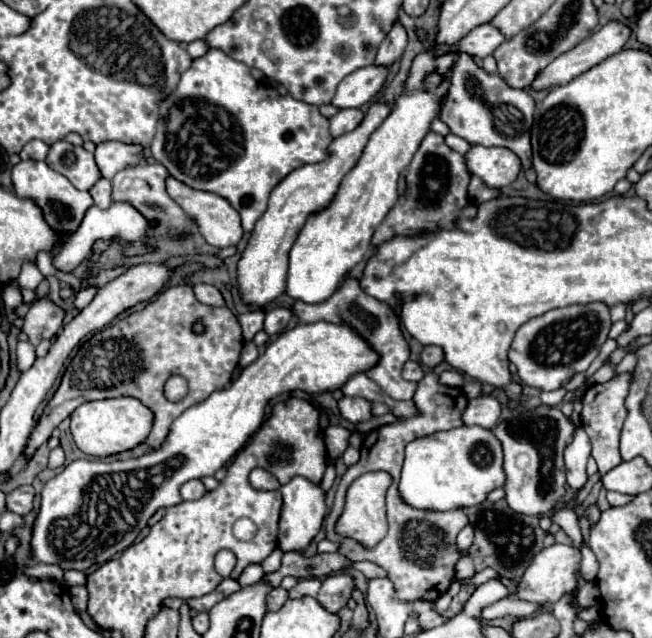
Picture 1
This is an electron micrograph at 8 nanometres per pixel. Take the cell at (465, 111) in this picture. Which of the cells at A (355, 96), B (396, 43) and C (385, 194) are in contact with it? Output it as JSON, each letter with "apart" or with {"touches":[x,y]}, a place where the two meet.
{"A":"apart","B":"apart","C":{"touches":[448,84]}}

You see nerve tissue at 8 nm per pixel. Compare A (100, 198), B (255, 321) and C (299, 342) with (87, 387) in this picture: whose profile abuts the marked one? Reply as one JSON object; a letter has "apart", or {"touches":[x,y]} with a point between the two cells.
{"A":"apart","B":{"touches":[240,328]},"C":{"touches":[185,410]}}

